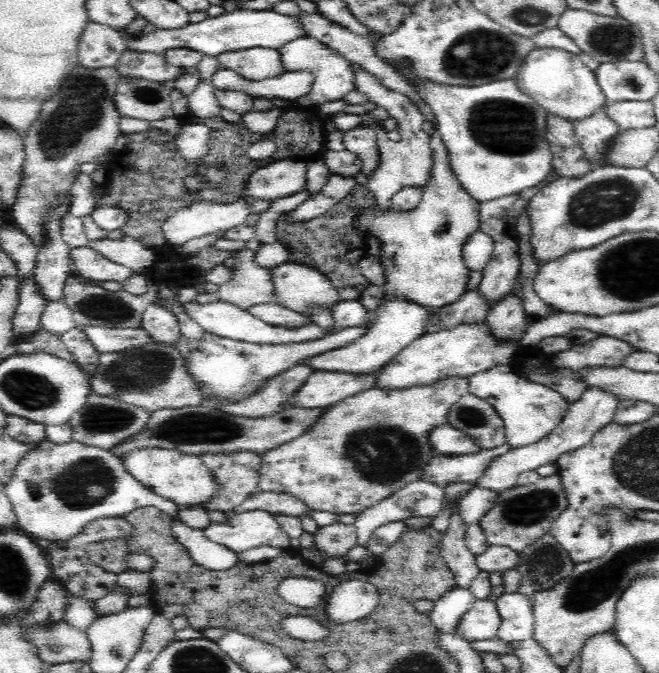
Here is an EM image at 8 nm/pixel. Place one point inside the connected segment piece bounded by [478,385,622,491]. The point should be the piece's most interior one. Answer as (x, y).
(597, 407)

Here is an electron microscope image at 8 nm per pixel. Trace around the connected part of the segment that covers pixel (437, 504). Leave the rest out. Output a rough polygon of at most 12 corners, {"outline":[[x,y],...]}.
{"outline":[[412,482],[355,515],[358,545],[382,526],[435,517],[444,491]]}

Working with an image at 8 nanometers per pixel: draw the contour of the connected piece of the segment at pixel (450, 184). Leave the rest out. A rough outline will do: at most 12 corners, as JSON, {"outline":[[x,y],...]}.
{"outline":[[438,130],[418,206],[358,207],[378,244],[381,304],[455,303],[480,203],[448,166]]}

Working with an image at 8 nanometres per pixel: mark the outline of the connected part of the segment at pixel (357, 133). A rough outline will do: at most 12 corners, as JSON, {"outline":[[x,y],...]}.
{"outline":[[373,128],[344,134],[346,151],[363,162],[366,176],[378,160]]}

